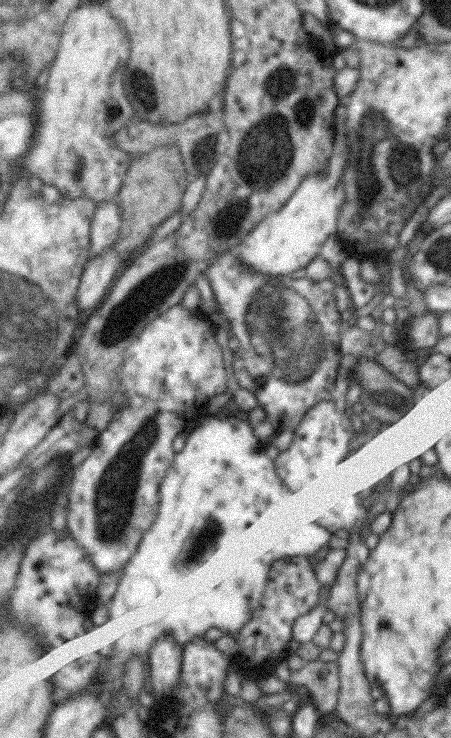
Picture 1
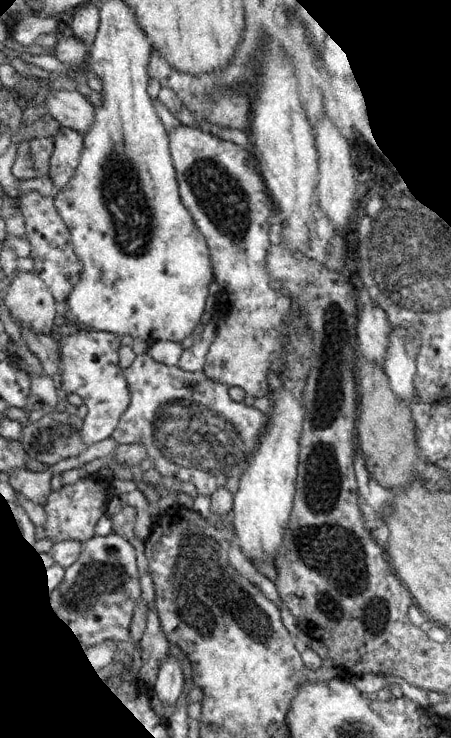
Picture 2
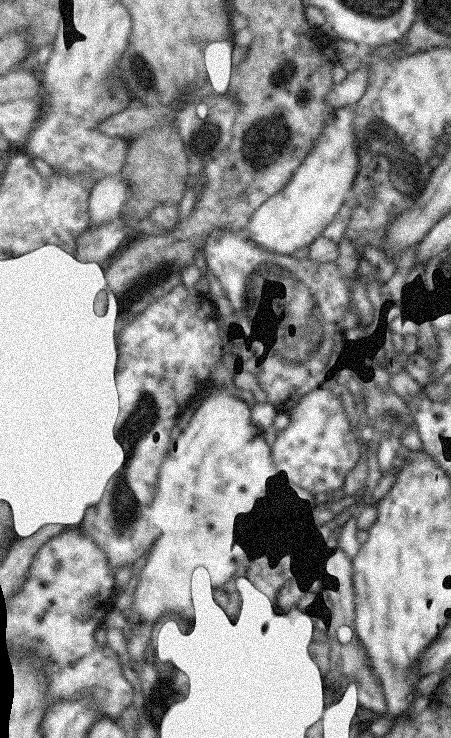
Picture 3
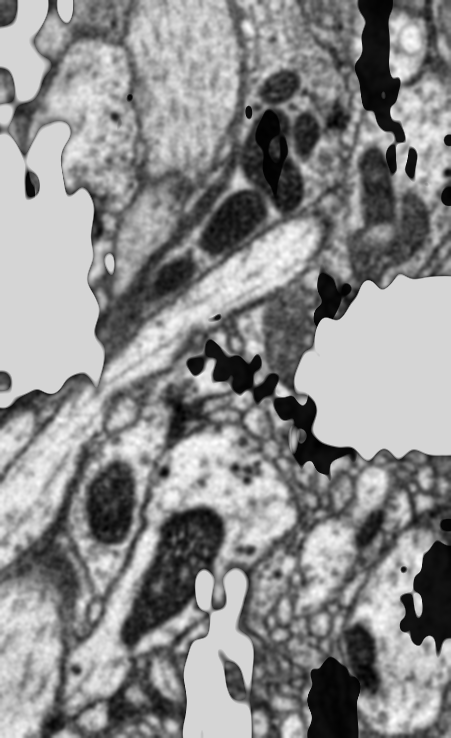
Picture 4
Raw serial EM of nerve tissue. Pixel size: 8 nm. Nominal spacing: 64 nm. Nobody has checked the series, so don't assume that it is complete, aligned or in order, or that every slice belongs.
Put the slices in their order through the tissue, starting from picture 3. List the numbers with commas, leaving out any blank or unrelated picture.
3, 1, 2, 4

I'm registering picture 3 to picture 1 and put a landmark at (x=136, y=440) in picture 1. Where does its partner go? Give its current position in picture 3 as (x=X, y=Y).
(x=131, y=421)

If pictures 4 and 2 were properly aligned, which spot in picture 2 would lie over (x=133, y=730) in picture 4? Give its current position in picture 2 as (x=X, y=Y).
(x=49, y=41)

